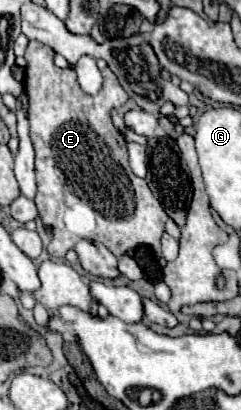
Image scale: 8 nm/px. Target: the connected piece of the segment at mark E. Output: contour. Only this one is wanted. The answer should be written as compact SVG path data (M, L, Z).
M32 40L32 42L28 44L28 48L26 48L24 58L28 60L28 62L26 62L26 68L24 68L24 90L26 90L26 96L28 96L30 140L32 140L34 150L36 150L36 182L38 182L38 192L36 192L36 200L34 200L34 202L36 202L36 206L38 206L40 220L42 220L44 224L48 224L48 226L54 226L50 250L54 250L58 258L60 258L60 254L62 254L62 258L64 258L64 254L66 254L68 250L72 250L78 240L84 238L84 240L90 240L90 242L102 242L102 244L104 244L110 252L114 252L116 256L124 256L128 250L134 250L134 248L138 248L138 246L148 246L156 256L160 256L160 238L162 238L162 234L164 234L164 226L166 226L168 216L166 216L166 212L162 210L158 198L154 198L154 194L150 192L146 180L142 180L142 178L138 178L138 176L132 174L132 170L130 170L130 166L128 166L126 140L124 140L124 136L122 136L122 134L114 128L114 124L112 124L110 110L116 108L116 106L122 106L122 104L128 100L128 94L122 90L122 86L118 86L114 72L110 72L108 68L104 68L104 84L102 84L102 88L100 88L100 92L98 92L96 96L90 96L90 94L86 94L86 92L80 88L80 84L78 84L78 80L76 80L74 68L62 70L62 68L58 68L58 66L52 62L54 52L52 52L46 44L40 44L40 42Z

